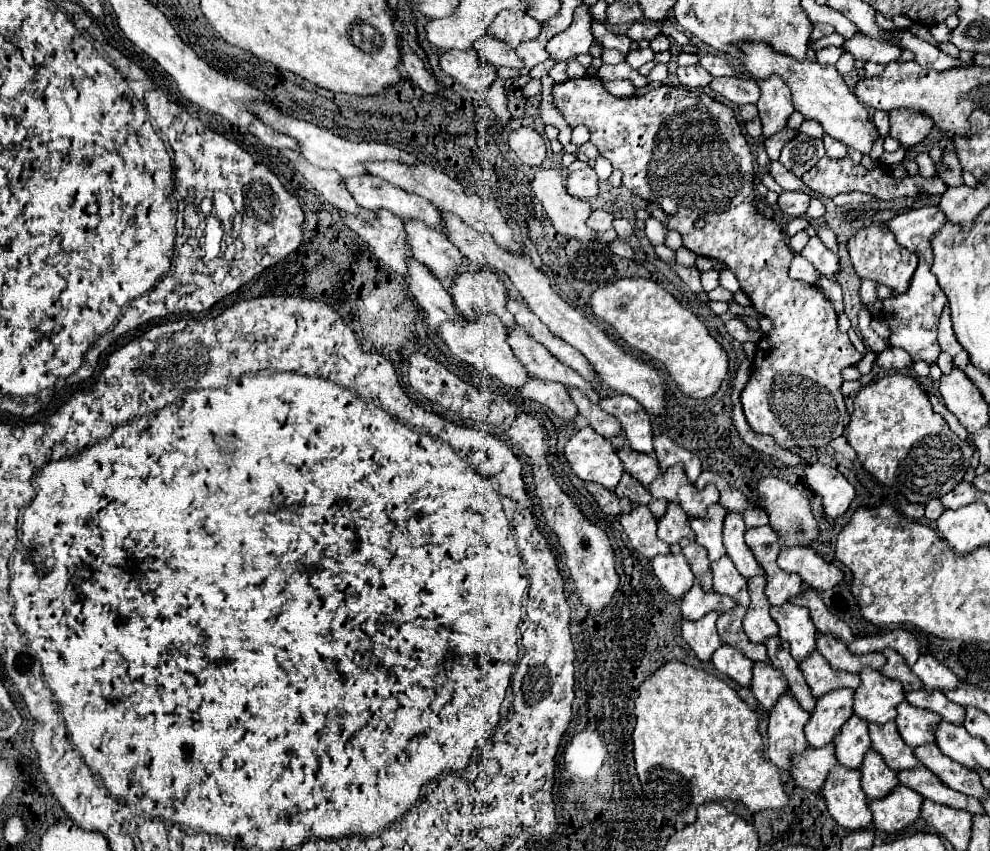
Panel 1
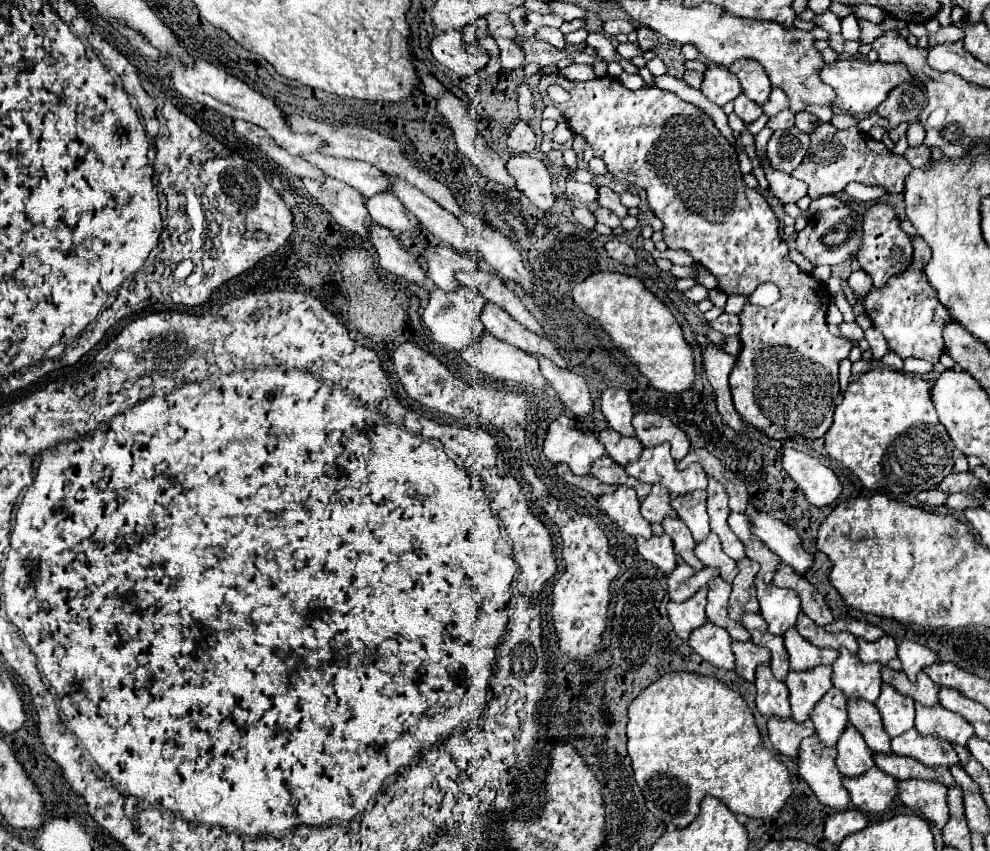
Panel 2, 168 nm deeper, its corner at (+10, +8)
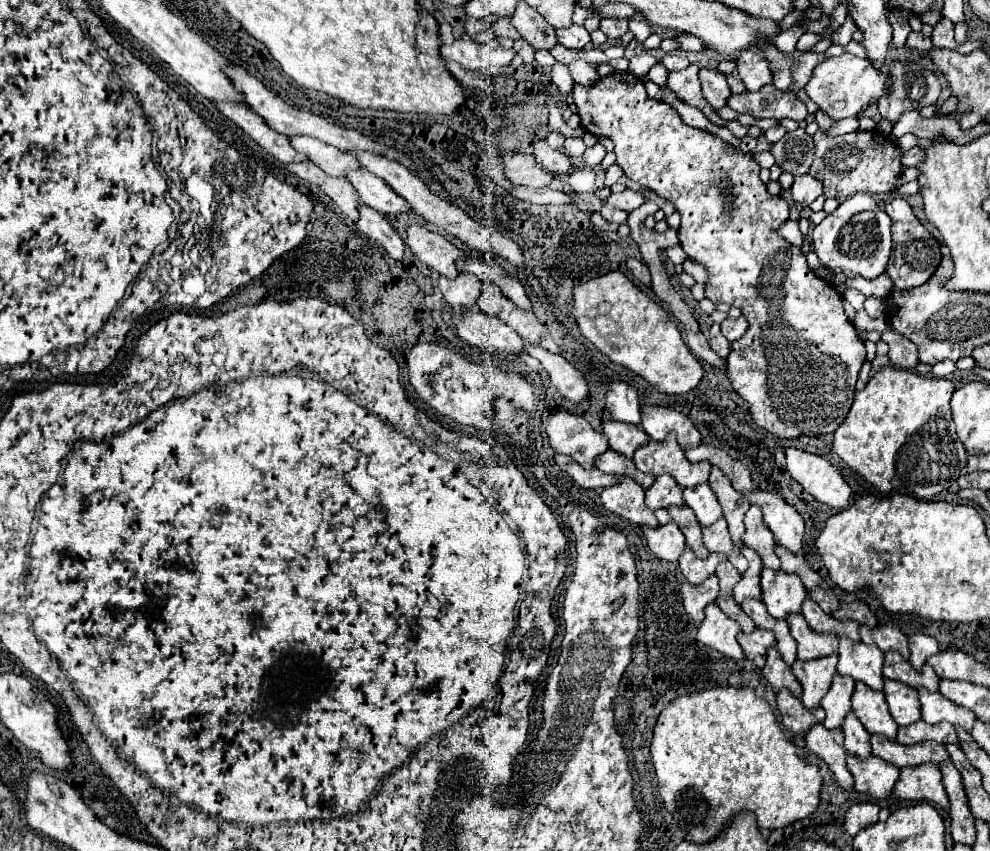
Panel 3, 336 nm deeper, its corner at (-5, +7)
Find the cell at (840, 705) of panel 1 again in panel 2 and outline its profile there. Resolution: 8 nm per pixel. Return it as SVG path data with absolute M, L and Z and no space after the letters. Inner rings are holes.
M818 665L806 671L788 671L786 687L790 689L790 707L796 723L810 717L816 701L832 687L832 669L828 665Z

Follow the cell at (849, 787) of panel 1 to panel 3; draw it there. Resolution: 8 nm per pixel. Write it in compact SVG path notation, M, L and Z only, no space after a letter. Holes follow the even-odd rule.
M815 724L805 736L807 748L817 754L833 772L835 782L841 790L853 790L853 776L845 764L845 748L843 748L843 732L827 730L823 724Z

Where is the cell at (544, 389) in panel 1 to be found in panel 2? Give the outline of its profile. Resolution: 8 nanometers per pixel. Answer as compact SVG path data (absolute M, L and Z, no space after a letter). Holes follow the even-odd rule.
M486 333L480 335L480 341L472 341L472 345L462 351L462 358L468 365L496 379L528 383L536 389L544 389L546 385L538 361L532 355Z

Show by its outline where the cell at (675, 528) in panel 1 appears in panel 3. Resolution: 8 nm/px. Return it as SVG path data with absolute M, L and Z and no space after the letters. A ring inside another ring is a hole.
M659 476L655 484L645 492L645 504L651 510L669 508L669 506L683 506L681 486L671 476Z

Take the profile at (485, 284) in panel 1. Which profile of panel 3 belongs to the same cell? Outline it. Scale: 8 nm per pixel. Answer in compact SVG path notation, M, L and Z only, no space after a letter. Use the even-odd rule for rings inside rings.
M413 224L407 230L407 246L409 250L431 270L439 272L441 276L453 280L459 276L457 260L465 260L465 252L453 246L447 238L437 232L427 230L421 224Z

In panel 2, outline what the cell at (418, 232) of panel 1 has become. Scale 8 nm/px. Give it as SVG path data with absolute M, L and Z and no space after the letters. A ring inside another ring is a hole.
M378 193L376 197L366 197L364 203L366 203L366 209L368 209L372 221L386 227L386 229L390 229L390 231L394 231L394 235L408 235L408 233L418 231L416 217L394 197L394 193Z

